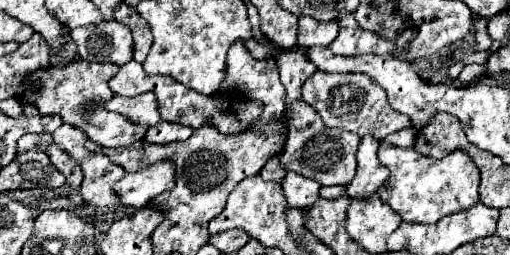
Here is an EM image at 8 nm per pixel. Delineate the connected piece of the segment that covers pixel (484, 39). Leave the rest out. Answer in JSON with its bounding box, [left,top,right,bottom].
[475,19,493,51]

